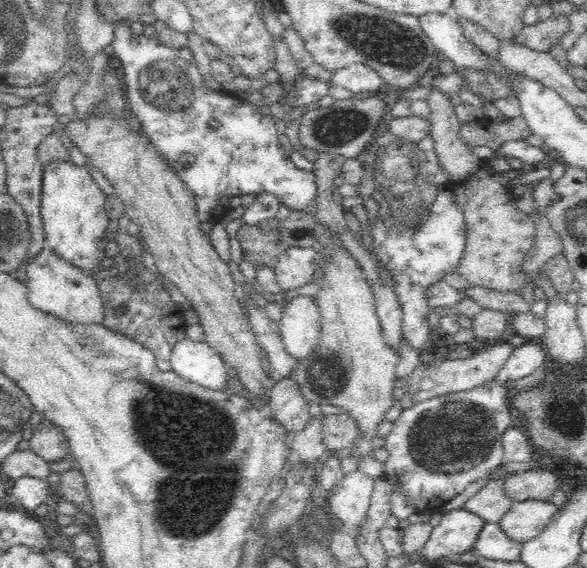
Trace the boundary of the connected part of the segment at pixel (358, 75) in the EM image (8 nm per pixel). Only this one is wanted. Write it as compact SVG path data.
M352 65L348 68L337 70L331 81L352 92L352 94L370 94L374 96L380 86L382 85L382 79L378 76L378 73L368 68L366 65Z

